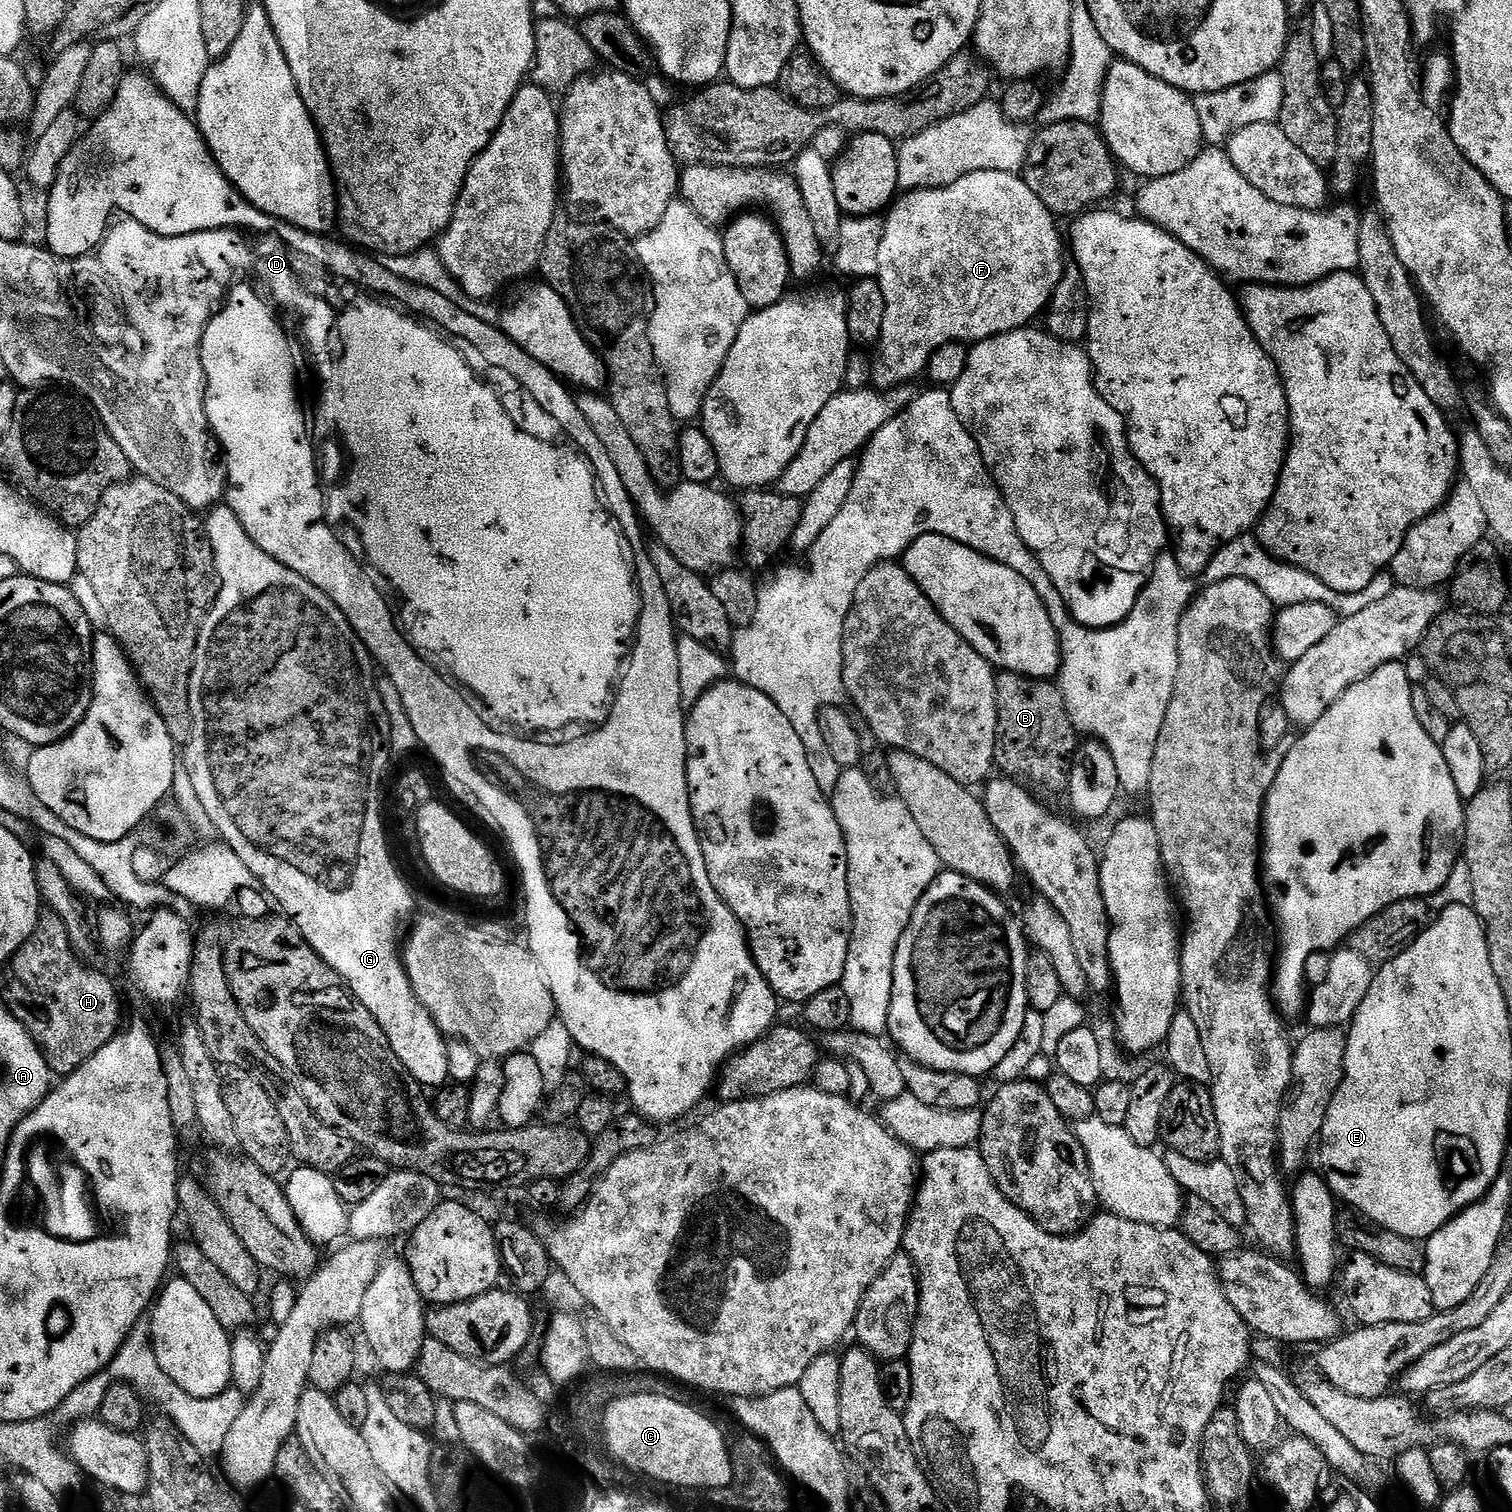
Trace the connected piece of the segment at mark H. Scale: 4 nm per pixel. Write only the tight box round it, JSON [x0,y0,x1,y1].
[2,910,121,1078]

